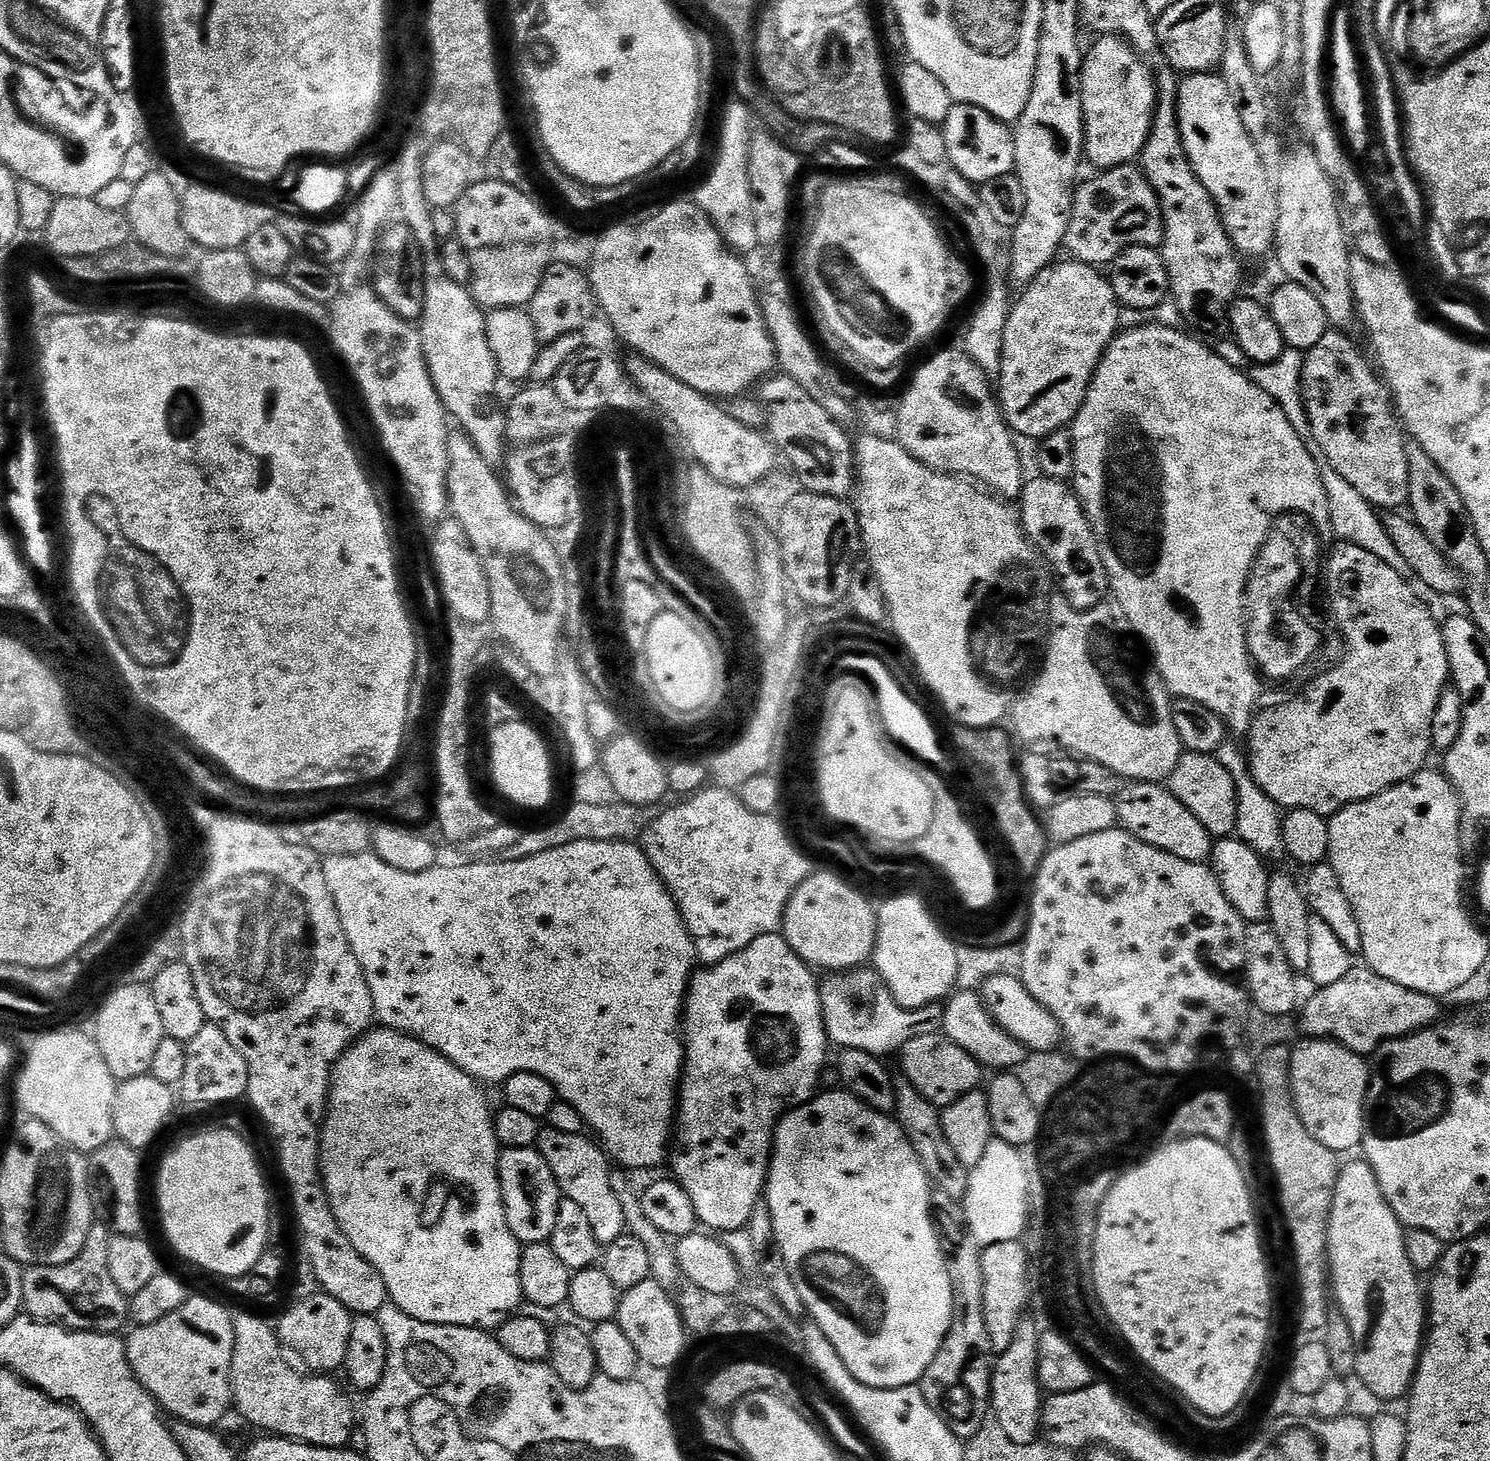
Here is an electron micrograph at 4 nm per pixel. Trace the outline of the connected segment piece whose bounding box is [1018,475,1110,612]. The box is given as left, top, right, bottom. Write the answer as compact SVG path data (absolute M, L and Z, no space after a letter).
M1037 475L1036 480L1029 479L1024 485L1024 491L1018 497L1018 511L1020 513L1020 527L1023 528L1028 541L1035 545L1054 571L1060 575L1060 588L1072 607L1080 612L1097 608L1109 599L1110 589L1108 575L1100 557L1100 548L1096 544L1096 536L1088 521L1088 515L1080 507L1080 497L1063 480L1051 480L1045 476Z

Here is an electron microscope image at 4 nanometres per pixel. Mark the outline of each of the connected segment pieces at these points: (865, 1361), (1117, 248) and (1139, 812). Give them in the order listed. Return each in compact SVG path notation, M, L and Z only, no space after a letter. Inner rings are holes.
M837 1090L825 1096L816 1094L807 1104L801 1104L779 1117L772 1137L772 1158L768 1162L768 1178L763 1194L773 1220L774 1244L785 1260L786 1270L801 1295L807 1315L824 1329L834 1350L838 1350L842 1362L846 1362L846 1370L850 1370L850 1374L854 1374L854 1378L866 1386L901 1388L907 1384L919 1384L950 1330L954 1314L954 1290L950 1286L950 1270L946 1270L940 1233L936 1231L936 1224L932 1220L930 1202L933 1191L926 1170L918 1154L914 1154L914 1146L910 1146L899 1123L891 1115L868 1108L849 1092Z
M1123 164L1120 168L1109 168L1076 188L1072 217L1063 242L1073 261L1108 266L1119 252L1135 244L1156 248L1163 242L1164 212L1152 184L1139 167Z
M1133 780L1123 786L1125 788L1114 796L1119 827L1134 838L1186 862L1202 864L1211 857L1213 836L1206 830L1206 826L1202 826L1202 822L1198 822L1198 818L1194 818L1194 814L1190 814L1190 810L1186 810L1186 806L1182 806L1182 802L1178 802L1178 798L1174 798L1174 794L1163 783Z

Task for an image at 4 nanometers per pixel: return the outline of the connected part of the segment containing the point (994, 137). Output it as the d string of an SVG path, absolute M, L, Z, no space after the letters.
M953 103L950 114L942 125L946 150L948 151L947 163L958 170L971 183L977 186L991 180L1003 181L1013 175L1015 166L1015 138L1013 129L1003 120L995 120L986 110L969 104Z

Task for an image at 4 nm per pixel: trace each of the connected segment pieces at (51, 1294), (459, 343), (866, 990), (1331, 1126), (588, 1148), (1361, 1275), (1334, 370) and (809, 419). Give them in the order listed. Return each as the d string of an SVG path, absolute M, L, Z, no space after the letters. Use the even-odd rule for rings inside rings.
M103 1222L93 1223L86 1238L86 1246L65 1264L33 1264L24 1268L22 1278L22 1308L35 1320L62 1324L77 1332L123 1333L124 1323L129 1323L129 1297L114 1286L110 1278L110 1242L113 1233Z
M432 273L424 281L424 312L420 315L418 327L420 341L430 370L430 378L438 390L444 410L453 421L478 446L478 454L493 466L500 466L506 460L505 409L492 395L496 392L496 359L486 338L485 309L473 300L465 285L454 282L454 278Z
M849 970L843 974L832 974L827 977L828 981L820 984L820 1001L822 1002L822 1018L824 1029L829 1041L837 1044L837 1049L862 1050L871 1056L888 1058L888 1055L899 1053L910 1038L922 1038L923 1036L934 1036L941 1031L944 1023L943 1003L927 1004L921 1008L903 1008L890 994L890 990L880 979L875 971Z
M1315 1038L1301 1039L1300 1045L1292 1048L1292 1061L1290 1062L1290 1082L1292 1083L1292 1099L1300 1120L1306 1130L1322 1146L1326 1146L1337 1154L1348 1152L1351 1148L1359 1149L1364 1142L1364 1114L1368 1099L1368 1081L1370 1079L1370 1064L1363 1055L1343 1048L1335 1040L1318 1040Z
M545 1127L540 1133L538 1151L546 1158L546 1166L554 1174L561 1193L582 1206L590 1222L594 1238L601 1246L614 1242L625 1235L622 1204L611 1186L613 1169L603 1147L595 1139L584 1134L562 1134L562 1130Z
M1363 1158L1345 1163L1336 1183L1332 1213L1328 1219L1328 1266L1334 1304L1353 1331L1357 1348L1355 1379L1364 1383L1368 1392L1380 1400L1400 1400L1407 1397L1416 1367L1420 1364L1422 1345L1426 1340L1426 1296L1420 1292L1421 1277L1406 1258L1406 1229L1386 1202L1378 1186L1378 1178Z
M1329 330L1322 342L1318 342L1318 346L1305 355L1304 369L1298 384L1304 387L1304 408L1308 411L1308 424L1316 439L1315 447L1326 454L1328 465L1338 470L1338 474L1342 474L1342 478L1346 478L1346 482L1350 482L1350 486L1354 486L1354 490L1358 490L1358 494L1362 494L1362 498L1369 500L1377 509L1400 510L1408 503L1410 486L1406 432L1398 419L1387 384L1374 367L1373 361L1369 357L1368 360L1350 337Z
M783 374L769 375L759 385L758 399L768 411L767 435L773 445L782 453L783 459L784 456L788 459L793 474L800 479L799 487L805 492L823 496L851 497L856 482L856 457L853 437L850 438L844 433L847 432L845 425L830 418L830 414L826 414L826 410L822 410L822 406L818 406L818 402L814 402L814 398L810 398L810 394L806 394L806 390L802 390L802 386L798 386L798 382L794 382L794 378Z

